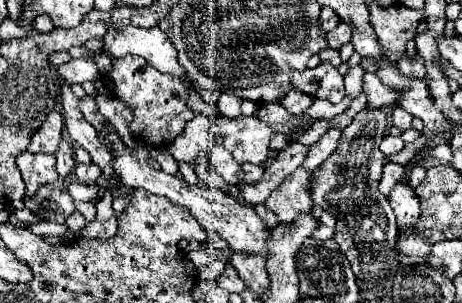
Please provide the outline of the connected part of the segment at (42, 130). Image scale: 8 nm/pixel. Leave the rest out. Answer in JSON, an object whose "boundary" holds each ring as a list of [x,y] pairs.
{"boundary":[[[51,111],[47,119],[43,121],[43,125],[31,137],[27,151],[29,153],[55,153],[61,133],[63,133],[63,117],[57,111]]]}

